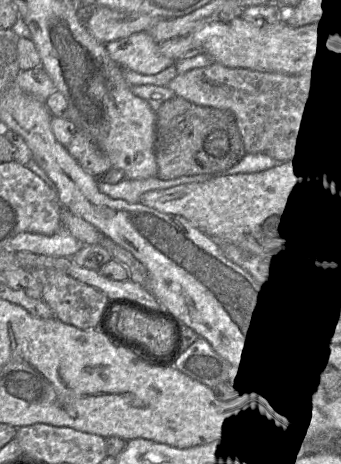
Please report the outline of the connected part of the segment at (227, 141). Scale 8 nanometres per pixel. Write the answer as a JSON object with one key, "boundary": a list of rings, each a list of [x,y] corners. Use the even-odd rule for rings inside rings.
{"boundary":[[[177,95],[165,101],[156,113],[154,152],[161,180],[220,173],[247,154],[234,115],[225,110],[195,105]]]}

